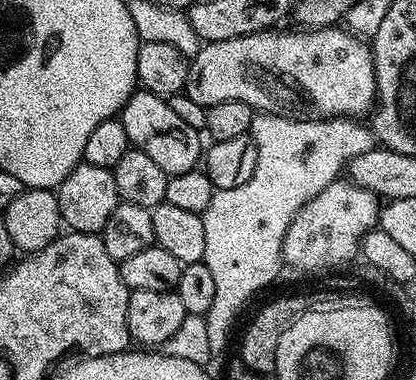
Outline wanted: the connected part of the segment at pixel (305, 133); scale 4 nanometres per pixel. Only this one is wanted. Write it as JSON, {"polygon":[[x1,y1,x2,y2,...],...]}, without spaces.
{"polygon":[[338,117,336,119,283,119,278,118,276,121,269,121,265,131,254,130,252,132,253,140,257,146,257,164,255,165,255,173,251,173,251,181,247,181,247,185,239,185,239,189,227,189,226,191,214,190,211,197,211,205,207,205,207,209,201,215,203,221,203,234,207,241,205,246,204,263,207,269,211,269,211,278,215,281,215,301,211,301,211,309,203,316,205,323,205,339,209,342,209,351,213,355,221,355,225,351,225,342,229,339,229,326,237,319,237,314,245,307,245,302,252,297,256,291,261,291,283,268,283,260,281,258,281,246,283,245,283,237,287,233,287,225,291,225,291,221,295,217,295,213,299,213,299,209,303,205,307,205,307,201,311,201,311,197,315,197,323,189,327,189,327,185,331,185,334,179,342,172,342,169,355,157,359,157,363,153,372,151,375,146,372,130,368,126,360,127,360,122,354,121,349,117]]}

